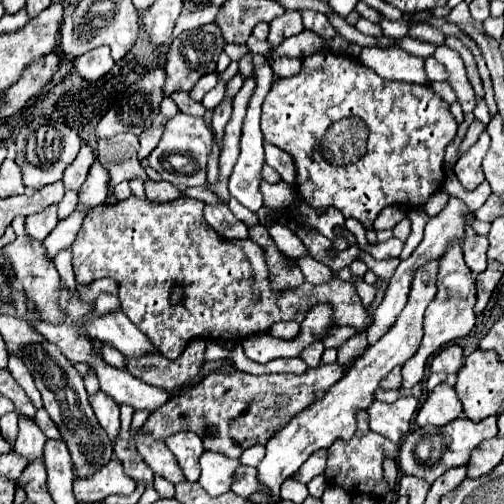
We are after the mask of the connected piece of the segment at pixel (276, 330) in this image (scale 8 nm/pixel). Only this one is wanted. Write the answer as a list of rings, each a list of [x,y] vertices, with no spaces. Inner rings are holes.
[[[277,322],[270,327],[269,334],[284,340],[292,340],[298,334],[298,330],[300,330],[298,322]]]

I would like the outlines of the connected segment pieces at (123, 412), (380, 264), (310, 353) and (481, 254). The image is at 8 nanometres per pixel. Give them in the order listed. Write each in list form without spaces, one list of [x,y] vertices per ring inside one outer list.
[[[120,406],[120,419],[121,419],[121,430],[120,436],[130,440],[132,434],[130,434],[130,422],[132,422],[132,417],[134,414],[134,409],[130,406]]]
[[[362,254],[360,256],[360,260],[364,260],[366,264],[368,264],[368,268],[376,274],[376,276],[380,276],[380,278],[390,278],[392,274],[394,274],[394,270],[396,270],[396,266],[400,264],[400,258],[386,258],[386,260],[374,260],[370,254]]]
[[[320,342],[308,346],[308,350],[304,350],[304,354],[300,354],[300,358],[304,358],[304,362],[308,362],[310,368],[316,368],[322,364],[322,352],[324,352],[324,346]]]
[[[468,218],[466,222],[466,240],[462,244],[462,250],[464,252],[464,258],[466,258],[466,264],[472,272],[472,276],[476,278],[480,272],[486,270],[486,250],[488,250],[488,238],[486,236],[478,236],[474,234],[472,230],[472,222],[474,218]]]

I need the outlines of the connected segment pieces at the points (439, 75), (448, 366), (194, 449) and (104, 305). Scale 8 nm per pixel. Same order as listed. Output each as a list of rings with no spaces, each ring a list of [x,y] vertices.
[[[432,56],[424,60],[424,70],[426,70],[426,76],[428,76],[430,82],[434,82],[434,80],[444,82],[444,80],[446,80],[446,70],[444,70],[444,66],[438,64]]]
[[[454,344],[454,346],[448,346],[444,350],[440,350],[432,364],[430,364],[430,372],[446,372],[446,374],[458,374],[464,366],[464,350],[462,346]]]
[[[178,432],[166,438],[168,450],[176,456],[188,482],[198,482],[200,476],[200,454],[204,454],[204,444],[194,432]]]
[[[100,294],[98,296],[98,300],[96,300],[96,304],[94,304],[94,318],[96,318],[96,314],[108,314],[108,312],[112,312],[112,310],[120,310],[120,300],[118,300],[118,296],[112,296],[112,294]]]

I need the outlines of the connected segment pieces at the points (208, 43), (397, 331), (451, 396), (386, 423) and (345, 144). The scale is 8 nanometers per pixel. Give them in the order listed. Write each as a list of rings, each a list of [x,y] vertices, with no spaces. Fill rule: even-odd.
[[[212,22],[206,26],[200,26],[196,30],[186,30],[184,34],[176,36],[170,50],[168,50],[168,60],[166,60],[166,86],[164,94],[170,96],[176,90],[190,90],[198,78],[202,78],[208,72],[216,70],[216,60],[222,54],[226,42],[224,36],[220,34],[220,28]]]
[[[440,258],[420,266],[420,270],[416,270],[416,276],[412,280],[410,298],[408,298],[404,310],[400,312],[400,316],[396,320],[396,326],[392,326],[392,330],[388,334],[384,334],[384,338],[380,338],[380,342],[370,346],[350,366],[350,370],[344,374],[344,378],[340,382],[336,382],[332,388],[328,388],[328,392],[326,392],[326,396],[322,400],[316,400],[310,408],[296,414],[280,432],[276,432],[268,440],[266,456],[258,464],[258,480],[264,486],[270,488],[274,500],[280,500],[280,496],[278,496],[280,494],[280,484],[286,478],[290,478],[304,464],[304,460],[312,452],[332,446],[332,442],[336,438],[346,438],[346,440],[352,438],[352,434],[358,428],[356,426],[356,414],[360,410],[366,410],[374,402],[374,392],[380,388],[380,382],[384,380],[384,376],[394,366],[402,366],[404,362],[408,362],[416,354],[416,350],[418,350],[418,346],[422,342],[424,310],[426,310],[428,302],[436,296],[438,264],[440,264]]]
[[[438,384],[432,394],[428,394],[424,406],[420,408],[416,422],[418,426],[444,426],[462,416],[462,402],[456,390],[448,384]]]
[[[400,398],[400,402],[394,402],[394,404],[376,400],[368,408],[370,430],[386,436],[394,444],[400,444],[402,438],[410,432],[410,422],[416,410],[418,410],[416,398]]]
[[[332,52],[304,58],[302,72],[276,80],[262,104],[264,140],[294,158],[300,196],[314,208],[336,206],[346,218],[352,216],[366,228],[372,228],[382,208],[392,204],[422,206],[442,188],[444,152],[456,138],[456,130],[458,122],[450,114],[448,104],[428,84],[384,80],[354,58]]]

